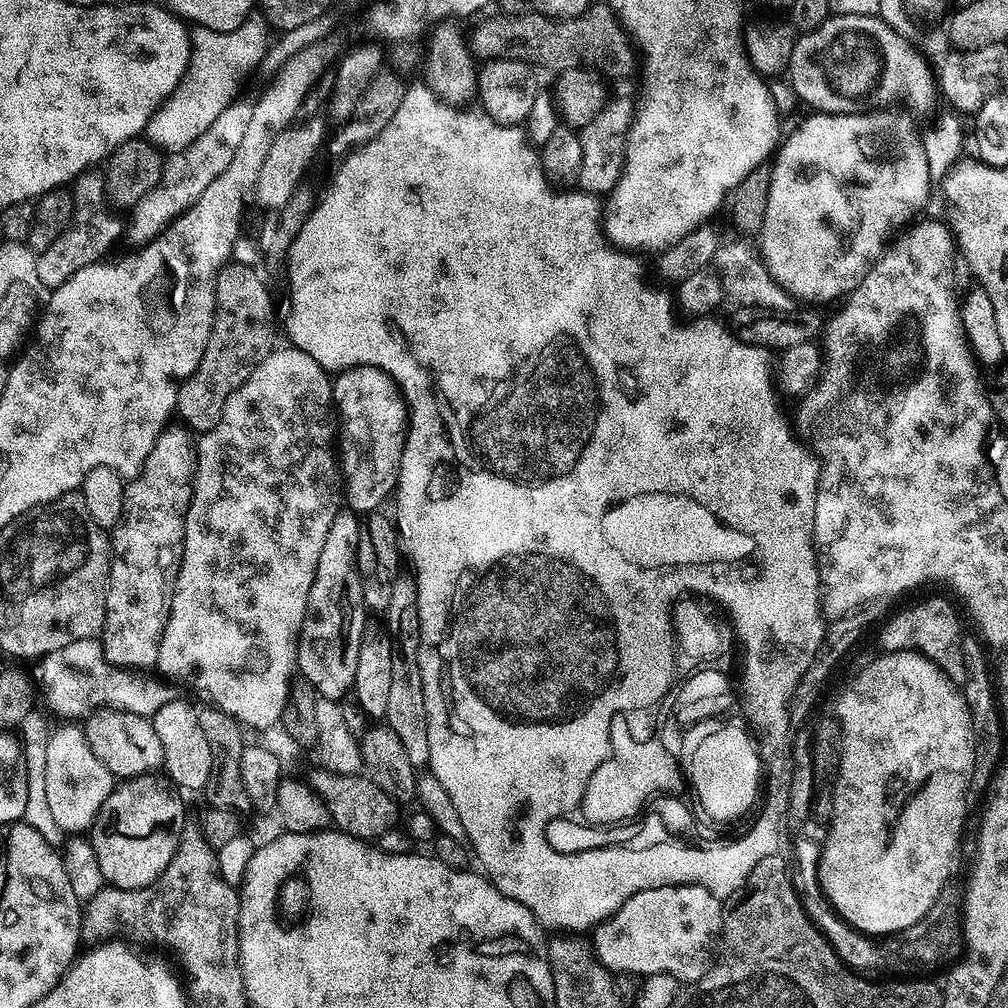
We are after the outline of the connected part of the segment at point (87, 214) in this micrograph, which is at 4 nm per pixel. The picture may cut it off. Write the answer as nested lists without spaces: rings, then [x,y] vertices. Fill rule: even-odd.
[[[96,170],[84,172],[76,177],[70,191],[76,199],[76,215],[72,227],[60,235],[46,251],[35,257],[38,266],[38,282],[40,288],[44,290],[62,286],[62,282],[78,274],[82,266],[101,263],[111,253],[108,251],[115,246],[116,239],[120,235],[124,236],[126,232],[125,221],[120,221],[121,213],[115,207],[108,208],[110,195],[105,177],[101,173],[99,176]]]

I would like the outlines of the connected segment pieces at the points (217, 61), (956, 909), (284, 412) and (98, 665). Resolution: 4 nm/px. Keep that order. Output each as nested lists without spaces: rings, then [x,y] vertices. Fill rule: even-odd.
[[[263,15],[247,16],[238,30],[219,32],[199,26],[191,29],[192,64],[184,81],[176,88],[164,107],[148,123],[146,136],[164,150],[188,148],[200,135],[210,129],[218,114],[234,100],[238,74],[244,67],[252,68],[268,52],[270,25]]]
[[[813,888],[803,889],[802,892],[808,917],[816,923],[820,933],[828,939],[830,946],[844,959],[845,964],[861,974],[881,972],[884,976],[928,978],[933,975],[931,972],[943,973],[961,959],[962,949],[965,947],[962,908],[957,901],[956,904],[952,901],[951,891],[941,892],[932,909],[914,926],[877,938],[867,932],[859,932],[857,928],[846,923],[827,899],[821,898],[817,889]]]
[[[280,346],[272,351],[272,353],[270,353],[267,358],[265,358],[264,361],[256,367],[256,369],[247,373],[243,379],[244,385],[242,385],[241,388],[239,388],[239,386],[233,387],[231,391],[225,395],[222,401],[222,407],[218,412],[218,419],[215,423],[213,423],[211,432],[203,433],[203,435],[199,437],[200,452],[205,456],[205,460],[201,462],[200,469],[196,472],[196,480],[194,479],[194,496],[197,501],[204,500],[204,505],[200,508],[200,516],[204,520],[190,518],[186,522],[186,530],[188,533],[184,536],[184,557],[180,563],[180,569],[178,570],[176,589],[172,595],[172,609],[168,612],[168,621],[164,627],[164,638],[160,643],[160,650],[155,662],[155,667],[157,669],[160,668],[162,675],[169,676],[169,678],[164,677],[169,681],[177,680],[178,683],[185,684],[188,688],[193,688],[193,690],[196,691],[202,699],[204,699],[203,703],[205,705],[214,706],[217,711],[224,712],[228,716],[233,716],[233,718],[235,718],[241,726],[245,729],[251,730],[251,728],[272,728],[275,724],[279,725],[284,719],[285,712],[287,712],[287,707],[290,703],[291,687],[298,672],[299,663],[297,660],[297,654],[299,649],[300,632],[301,626],[304,624],[305,615],[308,613],[310,587],[312,587],[314,582],[314,574],[317,573],[318,560],[321,558],[322,547],[326,542],[327,535],[330,534],[330,526],[334,526],[334,518],[341,512],[344,499],[342,473],[339,467],[338,456],[334,449],[336,422],[334,419],[334,405],[332,402],[332,380],[330,379],[329,373],[325,372],[322,366],[318,366],[318,362],[314,362],[314,358],[310,358],[310,354],[306,354],[302,350],[298,350],[291,346]]]
[[[96,638],[70,642],[70,646],[62,646],[62,650],[54,650],[43,657],[36,666],[36,676],[44,691],[44,704],[64,722],[80,722],[101,710],[133,712],[151,718],[174,698],[167,683],[142,680],[138,677],[141,675],[108,663],[104,659],[103,643]]]

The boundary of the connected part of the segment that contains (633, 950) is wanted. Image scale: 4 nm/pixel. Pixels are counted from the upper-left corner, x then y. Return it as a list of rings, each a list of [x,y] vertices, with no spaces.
[[[675,884],[674,886],[662,886],[661,888],[655,888],[654,890],[642,890],[641,892],[635,892],[621,908],[615,912],[613,916],[603,920],[600,924],[596,925],[594,931],[590,936],[590,943],[595,951],[596,959],[613,974],[621,974],[625,972],[628,976],[640,976],[639,978],[647,978],[650,976],[670,976],[677,982],[683,982],[683,980],[696,980],[696,982],[703,981],[704,977],[709,975],[711,966],[714,964],[714,956],[712,960],[712,943],[717,943],[718,937],[721,935],[724,926],[724,913],[725,909],[720,908],[722,904],[721,897],[710,894],[710,890],[706,890],[702,886],[697,884]]]

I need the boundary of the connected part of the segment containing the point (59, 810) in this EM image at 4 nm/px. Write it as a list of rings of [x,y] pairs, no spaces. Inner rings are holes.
[[[60,726],[51,733],[49,741],[46,742],[46,797],[50,805],[51,817],[57,823],[64,834],[84,834],[91,829],[96,822],[104,803],[112,794],[114,777],[106,766],[102,766],[102,758],[90,746],[88,737],[85,736],[83,727]]]

